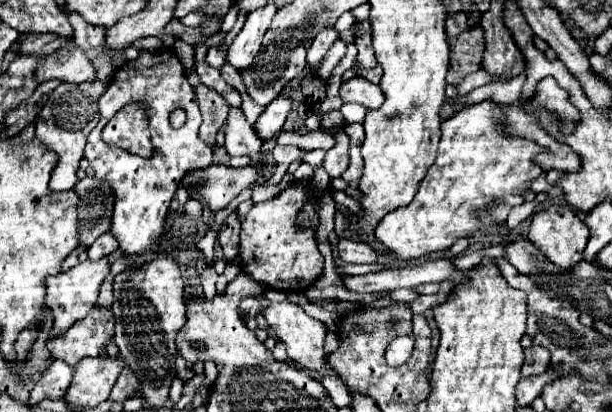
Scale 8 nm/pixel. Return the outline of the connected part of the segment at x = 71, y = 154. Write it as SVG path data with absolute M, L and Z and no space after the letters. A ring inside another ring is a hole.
M83 82L79 90L75 88L77 86L73 84L61 84L59 88L55 88L49 96L49 102L43 106L35 126L35 138L57 154L57 164L51 172L51 182L49 182L53 190L71 190L77 184L75 172L79 170L89 130L93 130L93 126L99 122L97 98L105 92L107 82Z

